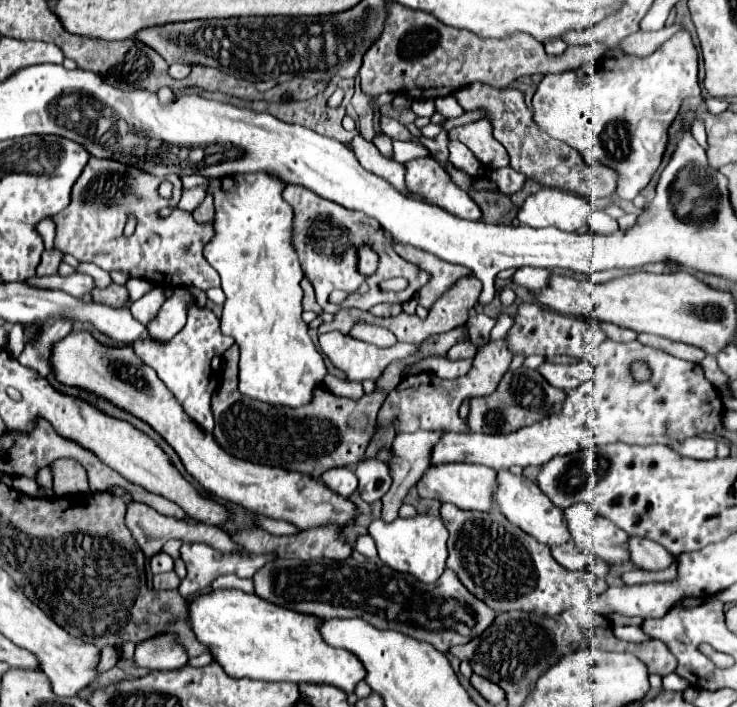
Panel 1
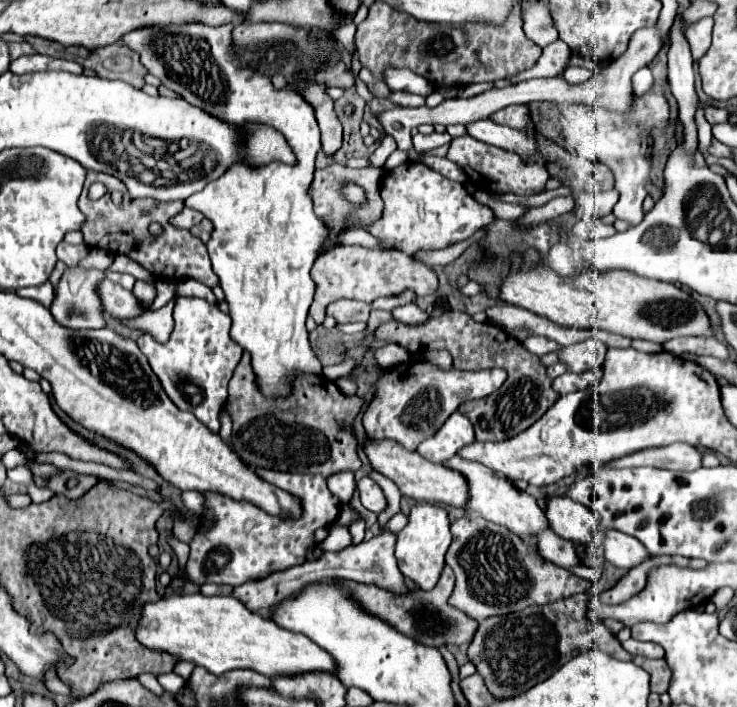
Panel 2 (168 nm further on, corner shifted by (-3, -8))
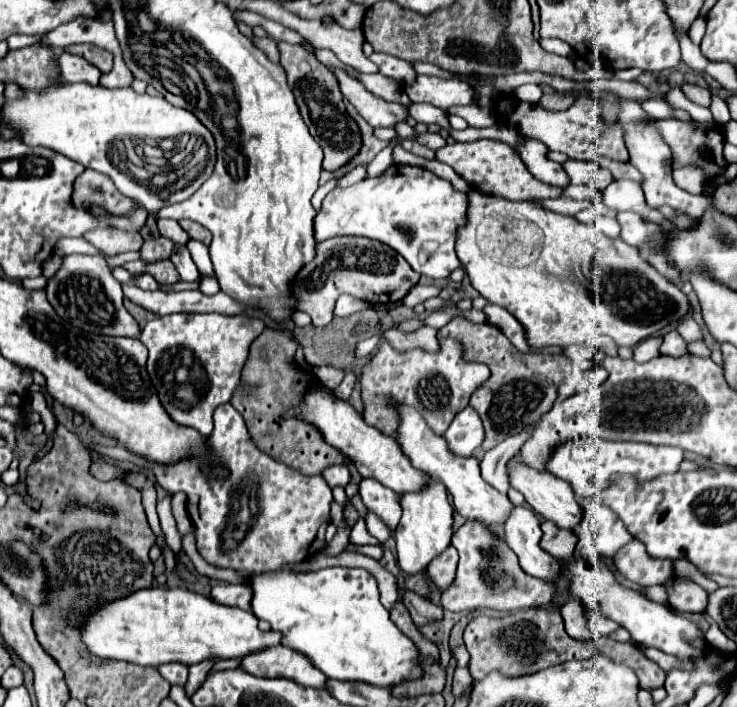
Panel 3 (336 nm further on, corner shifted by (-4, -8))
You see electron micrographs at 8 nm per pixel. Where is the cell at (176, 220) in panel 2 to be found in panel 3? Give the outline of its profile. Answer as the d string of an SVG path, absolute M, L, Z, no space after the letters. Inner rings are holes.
M159 219L157 221L157 229L159 227L161 227L161 237L171 239L175 245L185 245L189 241L187 231L175 219Z

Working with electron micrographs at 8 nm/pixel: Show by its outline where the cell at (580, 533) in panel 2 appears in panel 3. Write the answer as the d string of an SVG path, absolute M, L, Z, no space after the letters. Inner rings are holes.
M507 463L507 469L509 469L509 481L511 481L511 487L515 487L517 491L523 493L525 501L547 521L553 521L555 525L559 525L559 529L575 529L577 525L581 525L583 521L583 509L581 505L575 501L573 497L573 489L567 481L551 475L551 473L541 473L541 471L535 471L527 465L521 465L521 463Z

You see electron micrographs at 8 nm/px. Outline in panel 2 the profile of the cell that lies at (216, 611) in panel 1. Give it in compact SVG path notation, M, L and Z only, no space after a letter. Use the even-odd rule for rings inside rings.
M174 593L156 603L146 603L140 611L136 641L150 651L166 651L178 661L194 661L214 675L230 669L254 669L266 677L308 671L334 673L332 657L306 635L286 631L270 619L262 619L230 595L206 597L202 593Z

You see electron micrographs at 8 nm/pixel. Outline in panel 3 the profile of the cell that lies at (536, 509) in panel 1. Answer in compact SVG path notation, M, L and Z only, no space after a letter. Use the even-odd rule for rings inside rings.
M401 407L399 415L401 415L401 423L399 423L397 443L401 445L403 453L407 453L411 463L417 469L429 473L431 477L443 481L443 485L455 499L453 501L455 509L465 519L477 519L477 521L483 521L485 525L503 525L509 519L515 505L509 501L509 497L505 493L497 491L481 477L479 459L477 457L457 457L457 455L449 453L445 439L435 435L413 407Z

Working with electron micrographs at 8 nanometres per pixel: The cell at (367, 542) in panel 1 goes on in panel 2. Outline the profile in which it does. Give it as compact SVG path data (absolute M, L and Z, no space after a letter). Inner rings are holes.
M358 515L358 517L350 523L348 529L350 529L350 533L352 533L354 543L362 543L362 539L364 539L364 517Z

